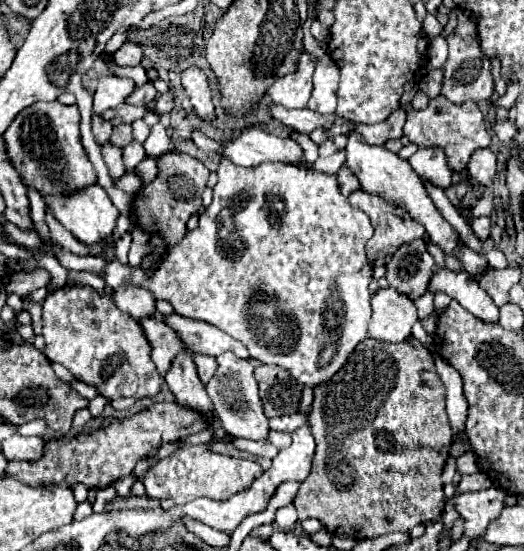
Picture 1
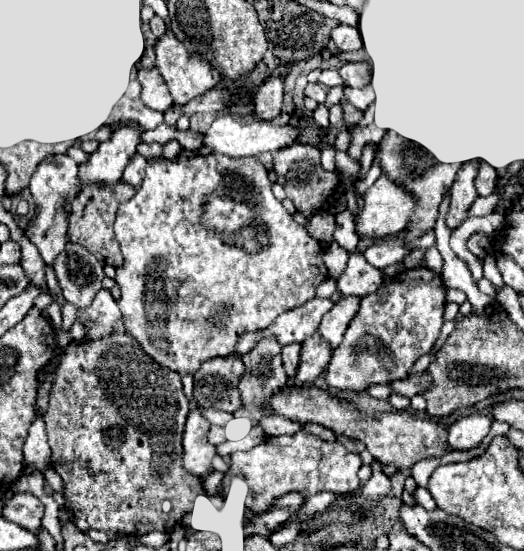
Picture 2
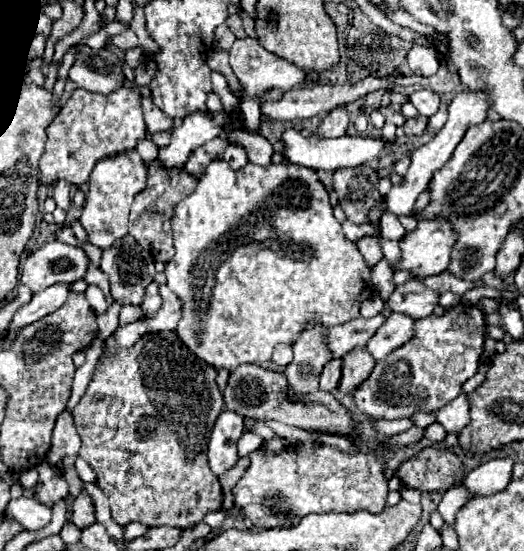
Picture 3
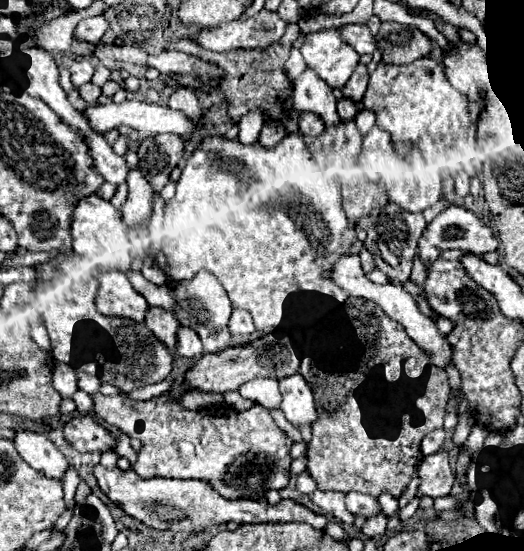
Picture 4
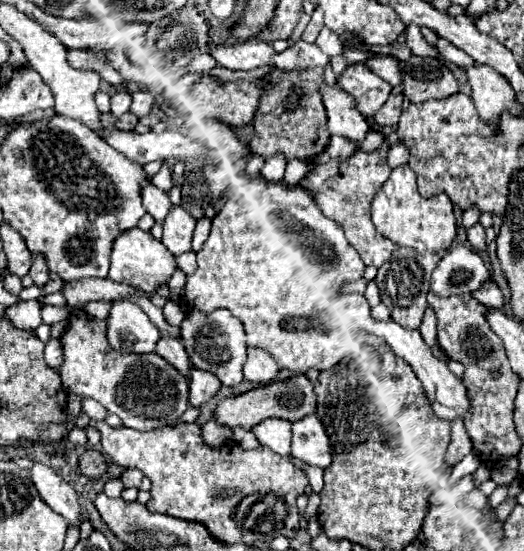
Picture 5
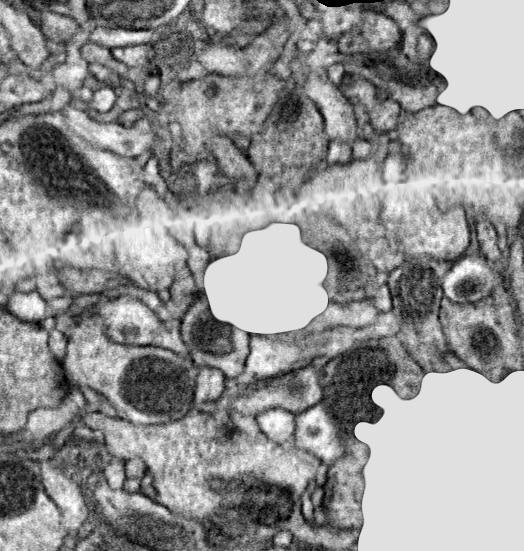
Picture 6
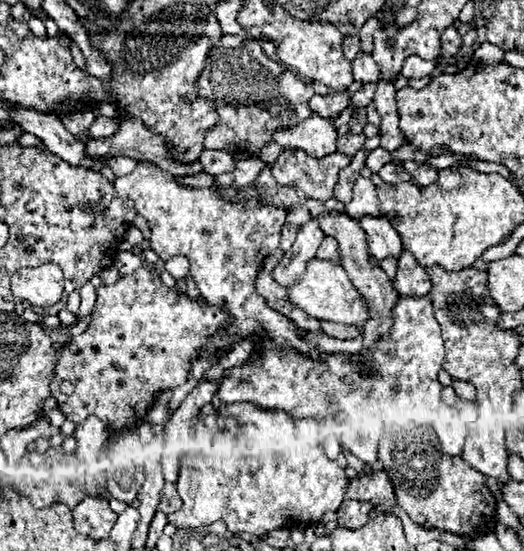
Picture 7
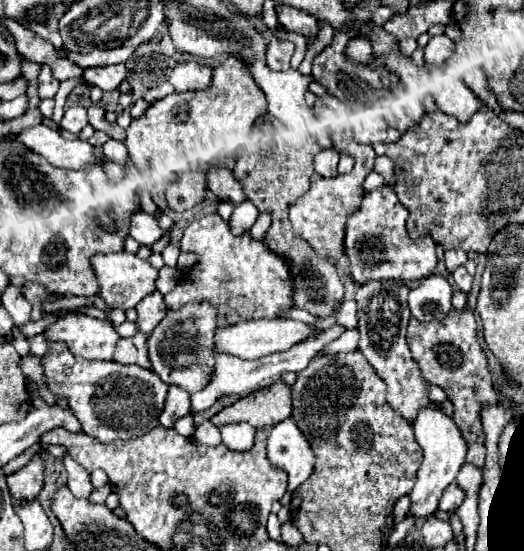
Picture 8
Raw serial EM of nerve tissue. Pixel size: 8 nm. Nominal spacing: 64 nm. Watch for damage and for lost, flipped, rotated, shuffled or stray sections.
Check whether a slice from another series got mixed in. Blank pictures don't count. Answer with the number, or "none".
7

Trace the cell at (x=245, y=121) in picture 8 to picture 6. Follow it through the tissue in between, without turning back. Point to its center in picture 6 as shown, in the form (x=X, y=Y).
(x=235, y=108)

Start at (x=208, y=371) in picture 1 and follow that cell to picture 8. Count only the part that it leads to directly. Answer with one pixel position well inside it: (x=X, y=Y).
(x=178, y=405)

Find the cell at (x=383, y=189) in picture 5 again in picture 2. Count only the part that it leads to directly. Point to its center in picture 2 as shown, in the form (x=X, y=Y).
(x=54, y=186)

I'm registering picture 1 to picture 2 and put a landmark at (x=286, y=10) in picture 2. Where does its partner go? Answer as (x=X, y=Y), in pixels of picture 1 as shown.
(x=186, y=22)

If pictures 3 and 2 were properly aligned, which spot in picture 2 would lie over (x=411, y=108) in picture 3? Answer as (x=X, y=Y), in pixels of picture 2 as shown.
(x=340, y=85)

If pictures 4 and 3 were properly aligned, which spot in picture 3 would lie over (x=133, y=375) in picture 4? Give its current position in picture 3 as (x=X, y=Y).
(x=388, y=410)

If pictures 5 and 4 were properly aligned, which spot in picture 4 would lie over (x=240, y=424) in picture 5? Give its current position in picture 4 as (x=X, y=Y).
(x=228, y=384)

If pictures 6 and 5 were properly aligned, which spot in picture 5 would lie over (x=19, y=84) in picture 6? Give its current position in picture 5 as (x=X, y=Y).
(x=32, y=90)

